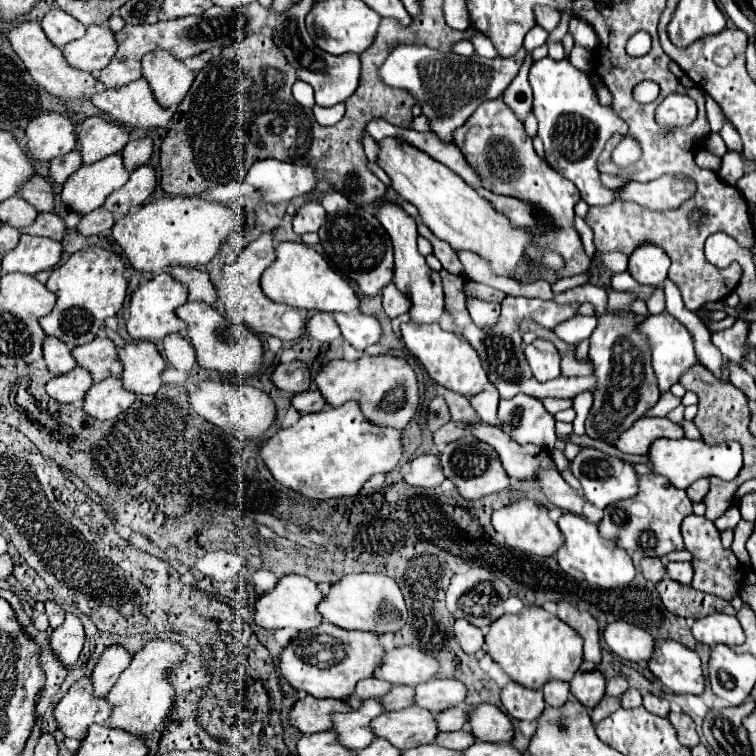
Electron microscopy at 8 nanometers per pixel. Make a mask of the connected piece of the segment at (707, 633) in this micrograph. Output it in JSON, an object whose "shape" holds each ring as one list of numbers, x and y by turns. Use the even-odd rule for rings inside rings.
{"shape":[[710,614,708,618,700,618,692,626,692,634,702,644,728,644,738,646,744,644,744,632,736,616,728,614]]}

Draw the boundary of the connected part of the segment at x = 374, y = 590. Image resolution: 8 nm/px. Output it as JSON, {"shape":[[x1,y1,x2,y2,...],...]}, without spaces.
{"shape":[[348,574,330,586,330,592,318,606,322,618,344,630,366,630,366,632,398,632,408,618,402,592,398,584,386,574]]}

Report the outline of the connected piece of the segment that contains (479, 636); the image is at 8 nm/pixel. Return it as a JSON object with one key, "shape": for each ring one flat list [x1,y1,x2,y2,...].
{"shape":[[456,620,454,622,454,638,466,654,476,654,484,644,484,634,480,632,480,628,472,626,466,620]]}

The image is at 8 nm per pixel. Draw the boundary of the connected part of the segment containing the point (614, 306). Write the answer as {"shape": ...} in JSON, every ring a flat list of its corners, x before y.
{"shape":[[608,288,608,308,610,310,624,310,624,312,630,312,628,306,634,298,630,294,624,294,624,292,614,292,612,288]]}

